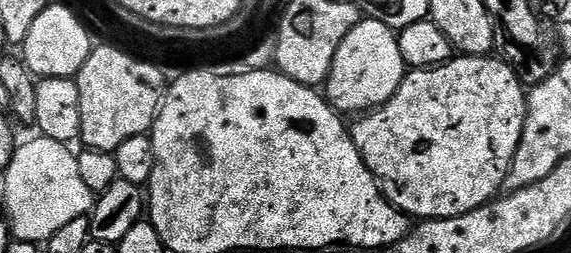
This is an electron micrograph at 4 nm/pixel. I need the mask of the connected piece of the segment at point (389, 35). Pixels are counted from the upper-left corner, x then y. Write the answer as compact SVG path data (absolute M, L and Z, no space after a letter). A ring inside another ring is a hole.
M360 18L359 23L349 29L337 57L333 57L333 69L325 84L325 98L336 111L347 117L374 111L385 105L397 93L409 68L401 57L401 45L396 28L376 19ZM351 115L351 116L350 116Z

